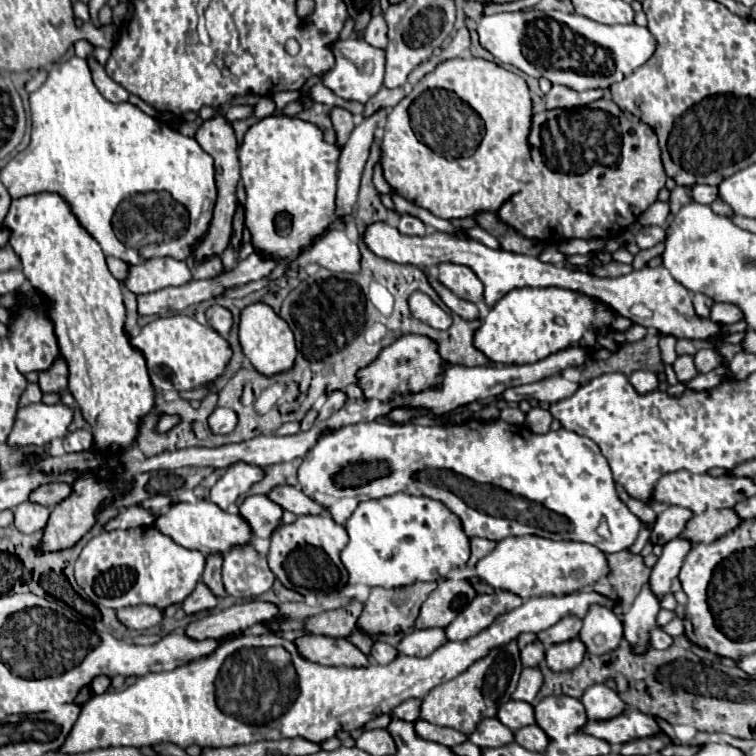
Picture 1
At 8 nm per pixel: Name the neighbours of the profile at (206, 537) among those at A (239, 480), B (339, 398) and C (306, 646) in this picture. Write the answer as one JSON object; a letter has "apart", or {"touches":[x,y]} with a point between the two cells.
{"A":{"touches":[218,505]},"B":"apart","C":"apart"}

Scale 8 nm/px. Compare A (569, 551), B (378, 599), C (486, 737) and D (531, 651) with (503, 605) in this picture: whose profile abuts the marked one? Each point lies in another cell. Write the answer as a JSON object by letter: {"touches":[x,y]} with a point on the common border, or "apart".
{"A":{"touches":[512,593]},"B":"apart","C":"apart","D":"apart"}

